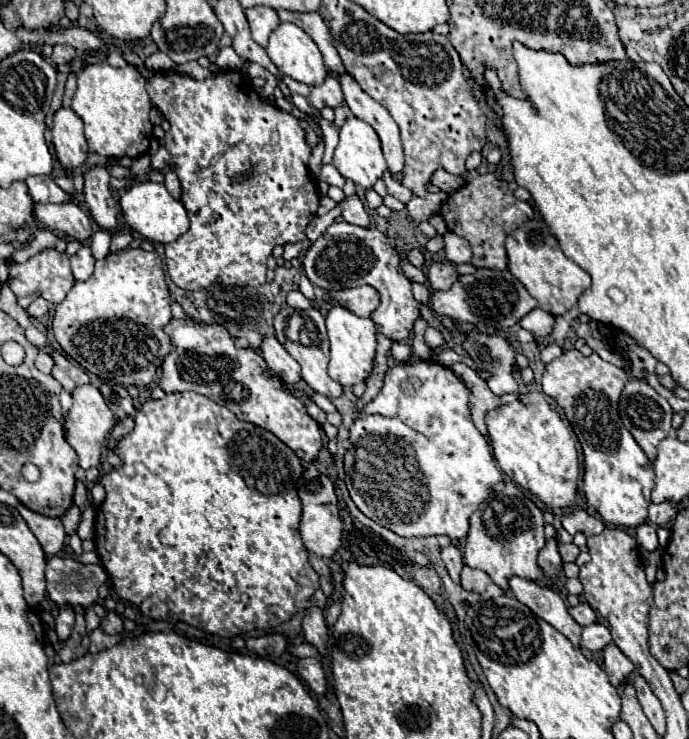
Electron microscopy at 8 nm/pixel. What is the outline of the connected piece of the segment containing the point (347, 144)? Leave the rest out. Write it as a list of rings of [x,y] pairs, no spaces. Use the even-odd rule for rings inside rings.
[[[348,118],[340,128],[340,142],[334,150],[334,166],[340,174],[364,188],[372,188],[386,170],[380,138],[374,128],[360,120]]]

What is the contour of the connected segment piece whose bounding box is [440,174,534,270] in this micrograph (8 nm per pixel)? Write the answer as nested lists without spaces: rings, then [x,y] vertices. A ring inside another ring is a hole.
[[[478,174],[468,182],[468,186],[456,194],[452,194],[444,204],[440,214],[446,220],[446,226],[450,232],[466,238],[472,246],[472,264],[478,268],[494,268],[504,270],[506,268],[506,248],[504,240],[510,232],[514,232],[518,226],[530,220],[534,216],[534,210],[528,202],[518,200],[506,180],[496,178],[494,174]]]

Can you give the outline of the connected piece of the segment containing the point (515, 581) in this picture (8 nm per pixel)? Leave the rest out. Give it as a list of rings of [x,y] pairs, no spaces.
[[[520,576],[508,578],[508,590],[526,604],[536,616],[552,624],[558,632],[562,632],[576,648],[580,648],[580,632],[582,626],[576,624],[576,620],[568,614],[568,608],[564,600],[558,596],[558,592],[550,588],[542,588],[530,580],[520,580]]]

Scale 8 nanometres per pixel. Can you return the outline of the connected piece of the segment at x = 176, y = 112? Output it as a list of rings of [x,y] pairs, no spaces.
[[[226,70],[204,80],[194,80],[173,71],[154,73],[146,82],[146,90],[154,106],[170,122],[164,148],[172,156],[172,166],[182,188],[181,202],[190,220],[188,232],[172,244],[166,244],[166,266],[170,278],[182,290],[200,290],[210,284],[264,284],[266,258],[272,254],[274,246],[304,240],[304,230],[316,216],[320,204],[316,180],[308,170],[310,146],[300,120],[264,102],[248,78],[236,70]]]

